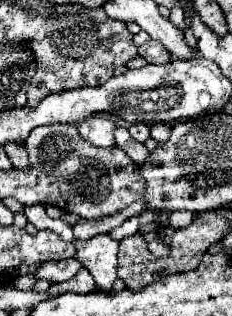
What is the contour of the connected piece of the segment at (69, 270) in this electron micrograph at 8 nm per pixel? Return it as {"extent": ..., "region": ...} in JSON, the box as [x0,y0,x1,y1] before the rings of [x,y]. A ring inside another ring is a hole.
{"extent":[35,257,83,283],"region":[[[73,257],[73,259],[45,263],[43,267],[39,267],[39,271],[35,271],[35,277],[37,279],[49,279],[51,283],[59,283],[59,281],[71,279],[79,269],[83,269],[83,263]]]}

